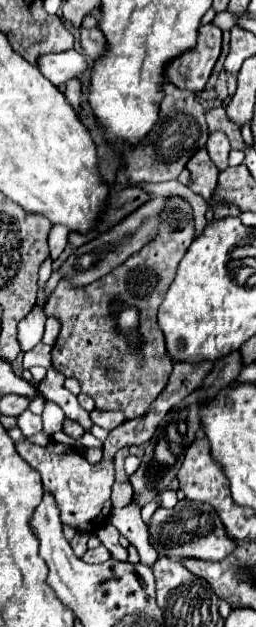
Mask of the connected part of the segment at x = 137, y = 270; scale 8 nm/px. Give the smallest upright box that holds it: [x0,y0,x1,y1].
[43,196,195,420]

